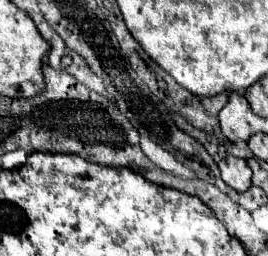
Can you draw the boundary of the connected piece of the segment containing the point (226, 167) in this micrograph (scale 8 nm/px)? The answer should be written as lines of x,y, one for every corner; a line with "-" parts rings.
224,158
218,162
218,168
222,172
222,180
234,188
236,192
246,192
250,188
250,178
252,178
252,170
248,168
244,158

